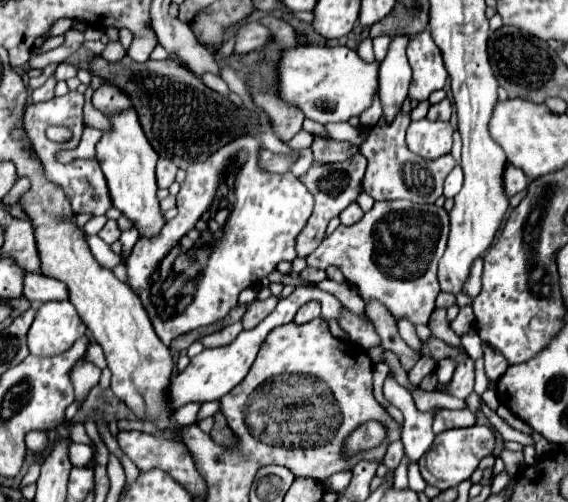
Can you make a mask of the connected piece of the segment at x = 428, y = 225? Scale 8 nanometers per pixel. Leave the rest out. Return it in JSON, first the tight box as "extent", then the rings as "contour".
{"extent":[307,200,449,326],"contour":[[[407,200],[375,202],[375,206],[359,222],[351,226],[341,224],[333,234],[329,234],[321,242],[321,246],[307,258],[307,266],[319,270],[335,266],[343,272],[345,280],[357,288],[365,304],[377,300],[393,314],[397,322],[407,318],[413,326],[427,324],[431,312],[435,310],[435,298],[441,292],[437,284],[437,262],[445,252],[447,236],[449,216],[443,208],[437,208],[435,204],[413,204]]]}

